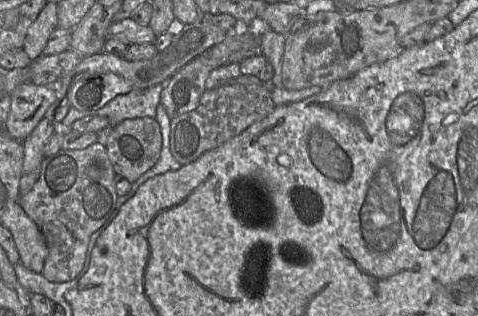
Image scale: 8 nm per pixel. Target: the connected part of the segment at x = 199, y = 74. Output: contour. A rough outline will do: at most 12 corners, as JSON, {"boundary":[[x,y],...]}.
{"boundary":[[244,37],[225,39],[180,68],[161,103],[171,118],[195,110],[209,73],[227,65]]}

